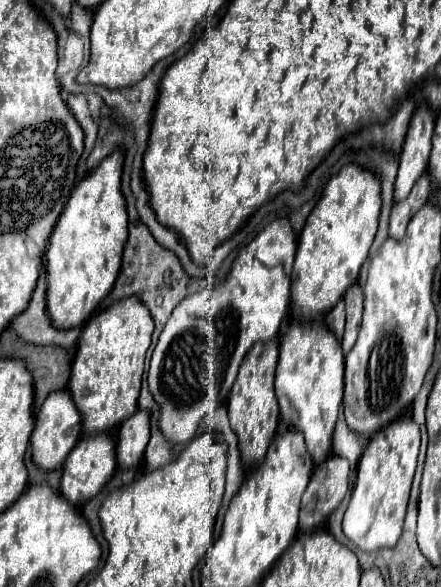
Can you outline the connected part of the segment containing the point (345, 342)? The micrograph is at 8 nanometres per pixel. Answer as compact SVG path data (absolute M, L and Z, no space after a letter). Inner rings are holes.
M354 283L346 291L344 301L346 301L346 331L344 331L344 339L342 339L342 351L346 355L356 341L358 327L362 321L362 289L358 283Z

